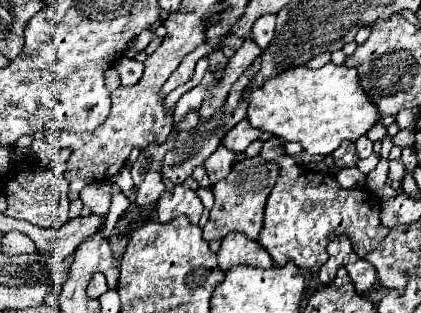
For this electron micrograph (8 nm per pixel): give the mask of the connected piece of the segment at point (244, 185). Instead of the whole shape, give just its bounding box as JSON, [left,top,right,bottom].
[202,157,278,241]

